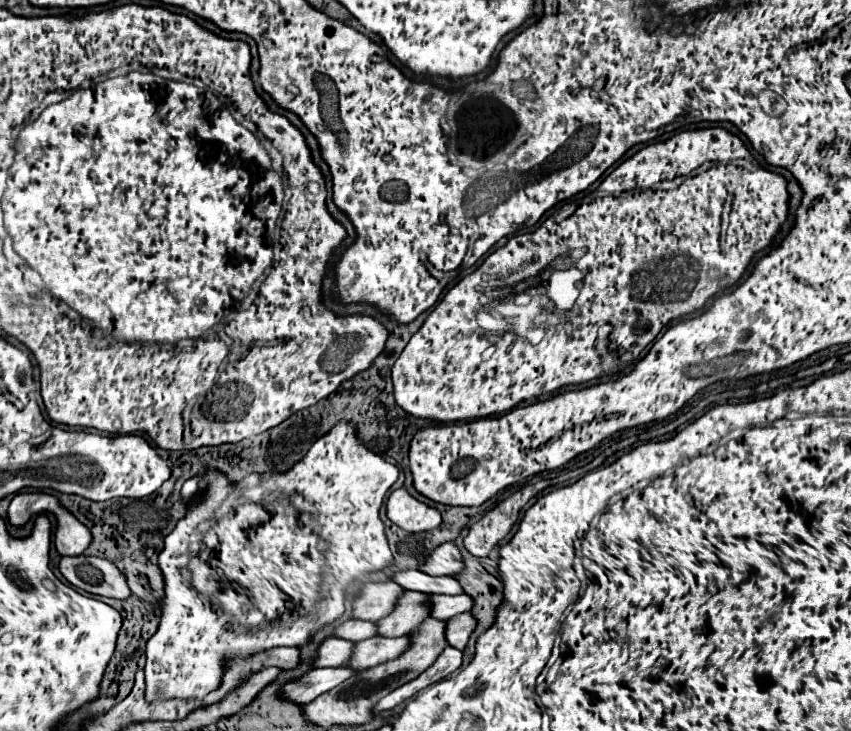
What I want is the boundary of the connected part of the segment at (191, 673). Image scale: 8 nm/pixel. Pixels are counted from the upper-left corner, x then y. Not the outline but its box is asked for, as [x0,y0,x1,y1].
[144,422,400,702]

